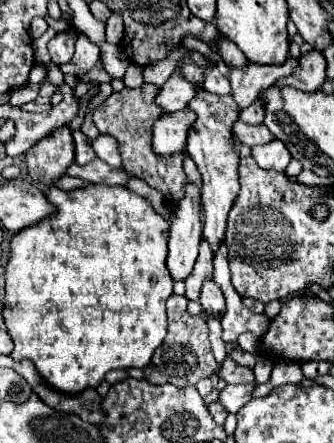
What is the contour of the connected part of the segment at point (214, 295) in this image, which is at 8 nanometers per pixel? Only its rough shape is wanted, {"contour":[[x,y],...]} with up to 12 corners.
{"contour":[[214,279],[204,281],[200,303],[210,315],[224,313],[224,295]]}

